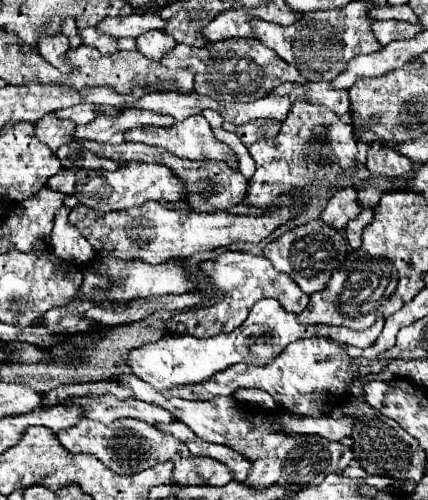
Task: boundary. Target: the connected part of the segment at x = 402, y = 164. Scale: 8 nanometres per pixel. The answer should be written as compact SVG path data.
M372 143L368 147L368 159L366 169L372 175L382 177L404 177L408 171L412 171L412 161L400 153L396 153L390 147L384 147L380 143Z

